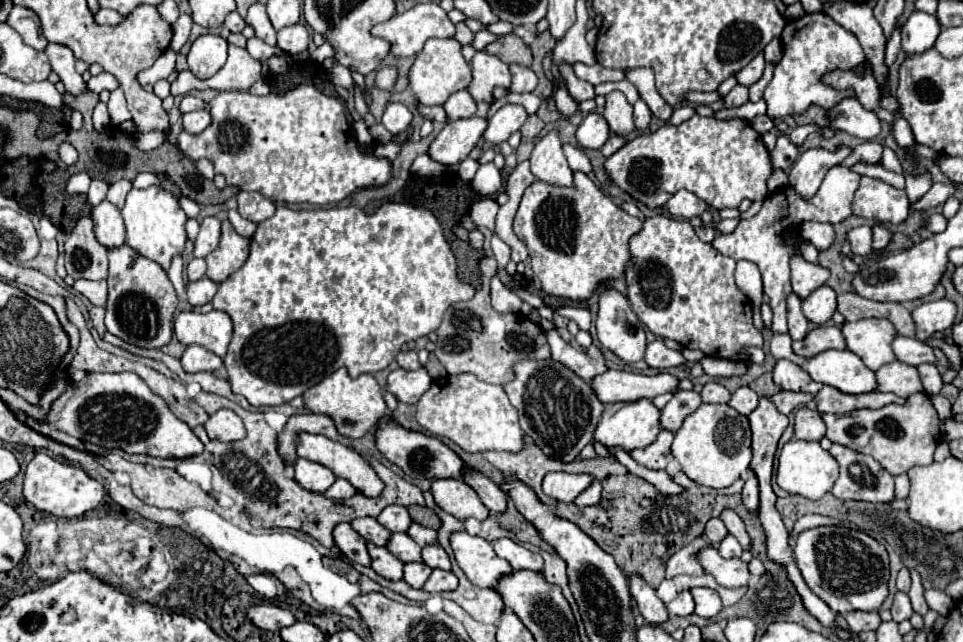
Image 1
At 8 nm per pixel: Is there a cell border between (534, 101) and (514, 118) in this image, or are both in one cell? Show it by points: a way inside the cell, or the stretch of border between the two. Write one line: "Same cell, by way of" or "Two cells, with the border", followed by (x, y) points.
Two cells, with the border (488, 120), (501, 107), (508, 104), (522, 105), (528, 115)

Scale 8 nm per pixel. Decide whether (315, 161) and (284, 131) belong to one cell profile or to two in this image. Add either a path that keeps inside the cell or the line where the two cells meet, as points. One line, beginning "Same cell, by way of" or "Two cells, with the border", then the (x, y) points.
Same cell, by way of (299, 146)

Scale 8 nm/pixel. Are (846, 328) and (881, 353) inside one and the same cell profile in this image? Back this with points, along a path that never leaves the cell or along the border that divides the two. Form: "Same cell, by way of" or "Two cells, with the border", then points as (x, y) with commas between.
Same cell, by way of (869, 336)

